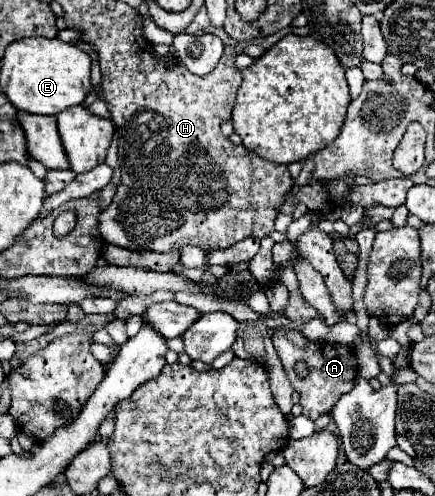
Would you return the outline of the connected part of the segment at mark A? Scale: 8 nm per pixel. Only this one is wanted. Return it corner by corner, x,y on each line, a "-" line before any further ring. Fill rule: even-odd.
276,331
272,335
272,343
274,343
274,349
278,351
278,357
282,361
282,367
286,371
292,387
302,395
300,405
304,407
304,415
308,419
316,421
320,415
328,413
334,407
334,403
354,387
356,375
358,375
358,365
356,365
356,353
352,347
340,345
340,343
312,343
312,341
308,341
306,347
296,347
288,341
284,331
-
296,361
306,361
310,365
308,377
302,379
294,373
292,365

